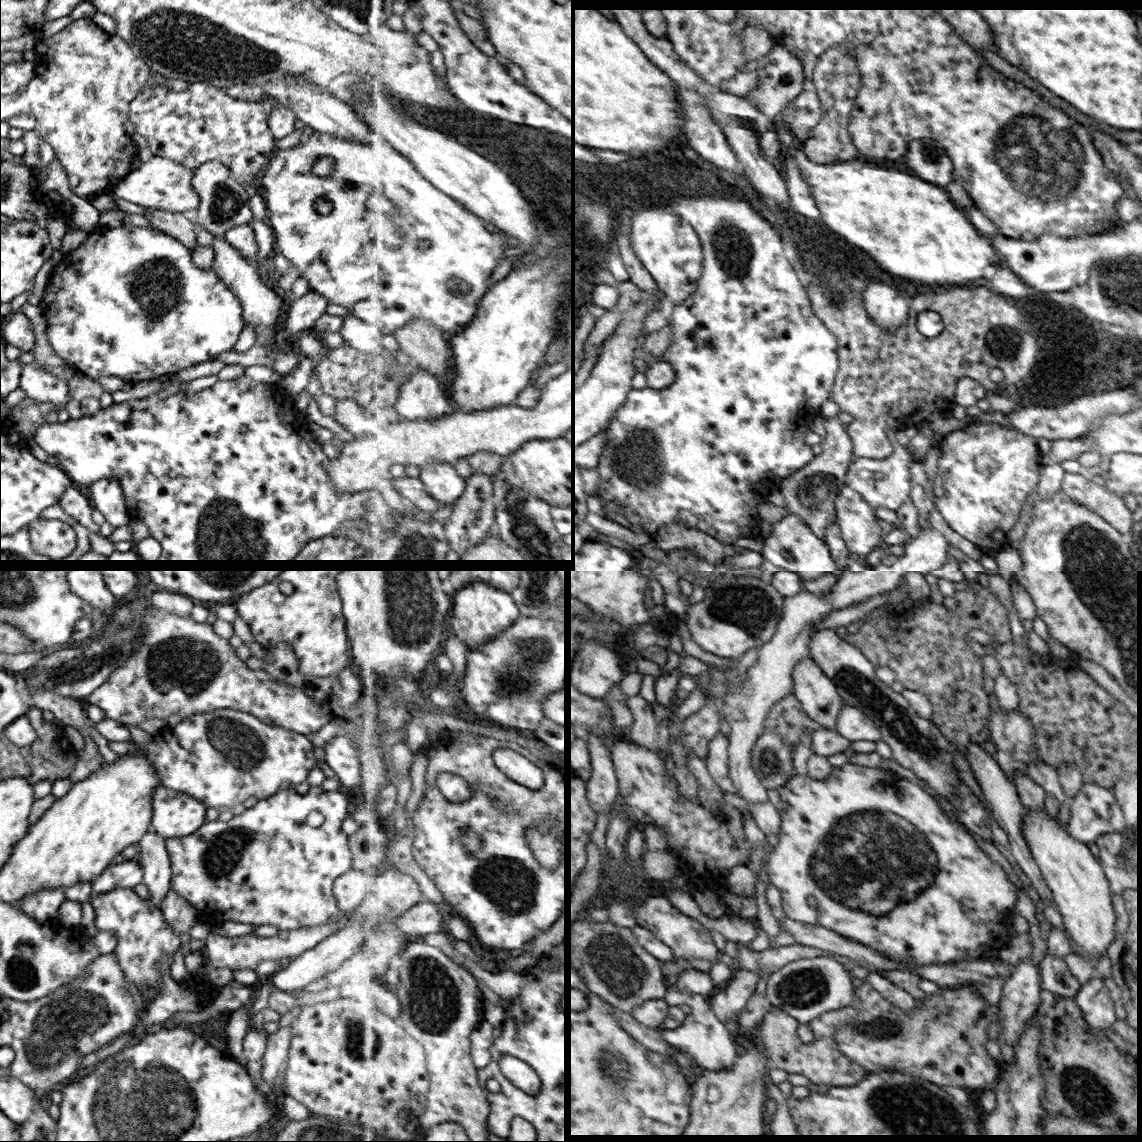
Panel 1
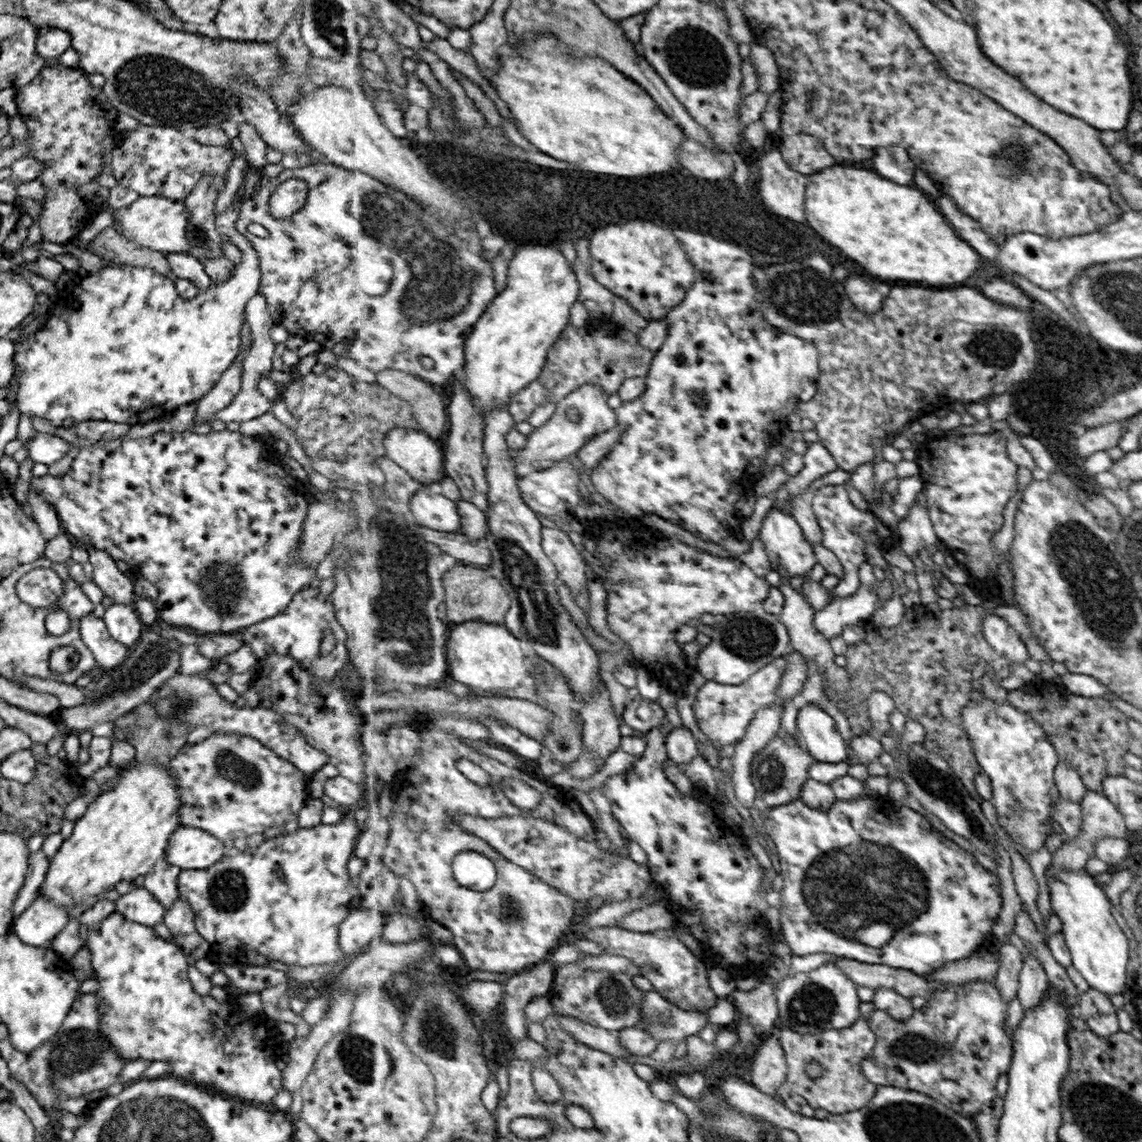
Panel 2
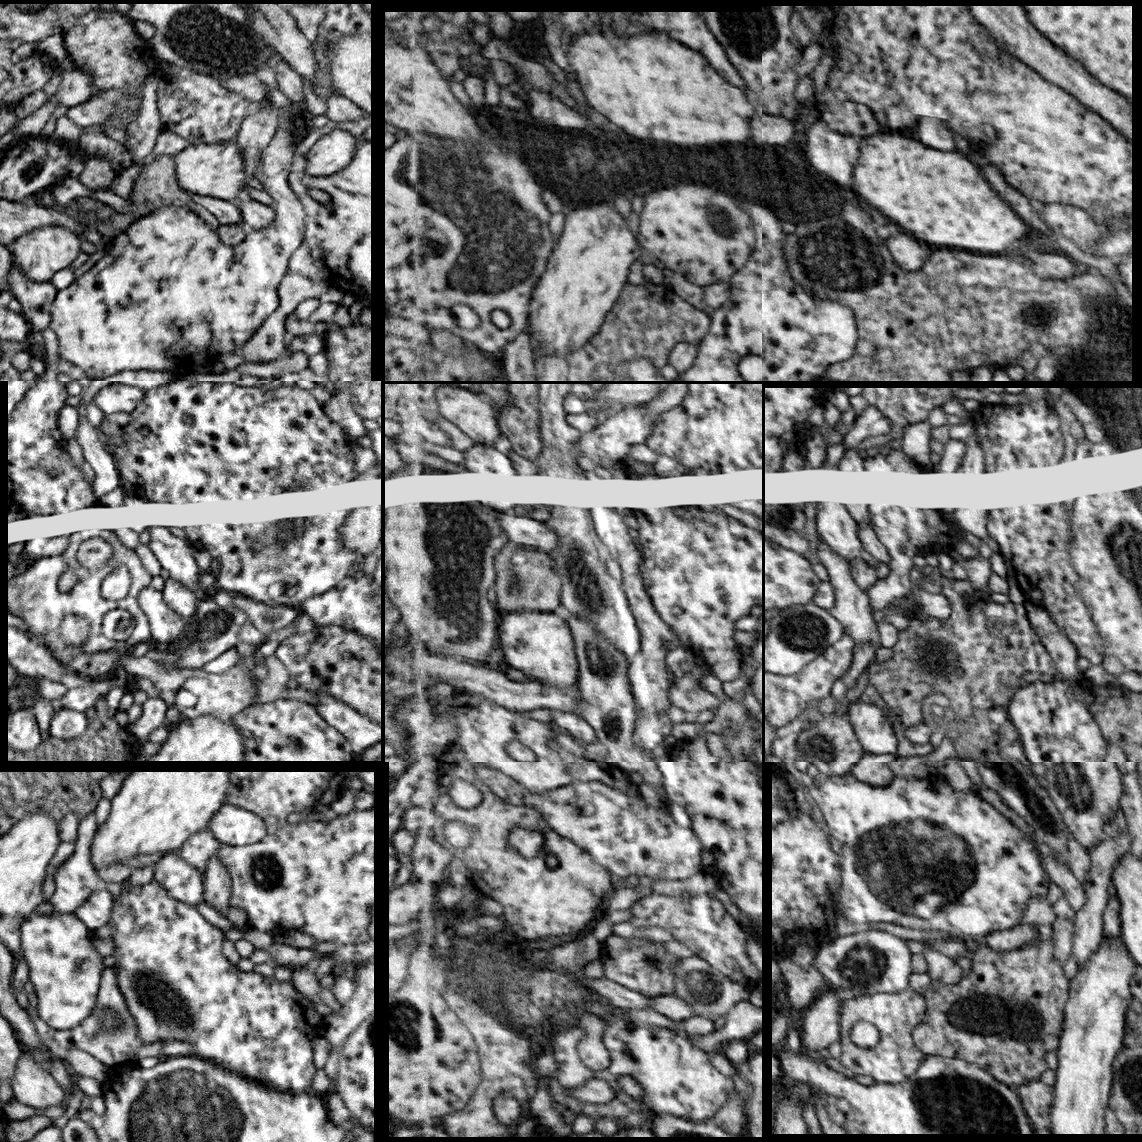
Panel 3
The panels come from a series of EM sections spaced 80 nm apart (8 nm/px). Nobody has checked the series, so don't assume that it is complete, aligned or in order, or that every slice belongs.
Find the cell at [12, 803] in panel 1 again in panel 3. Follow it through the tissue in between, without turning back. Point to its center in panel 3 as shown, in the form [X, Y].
[4, 882]

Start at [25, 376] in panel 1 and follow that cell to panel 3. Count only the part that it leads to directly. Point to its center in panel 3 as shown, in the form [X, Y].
[112, 399]

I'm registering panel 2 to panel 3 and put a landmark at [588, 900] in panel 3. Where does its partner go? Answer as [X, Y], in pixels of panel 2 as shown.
[538, 931]

